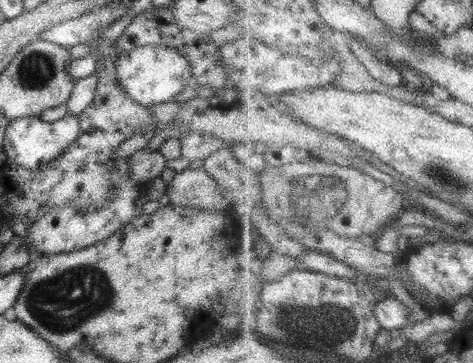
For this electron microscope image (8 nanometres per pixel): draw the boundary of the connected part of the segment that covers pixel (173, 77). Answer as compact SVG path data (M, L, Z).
M165 44L137 45L132 50L122 50L116 68L118 85L124 89L128 99L146 107L174 101L186 86L195 83L189 62L175 48Z

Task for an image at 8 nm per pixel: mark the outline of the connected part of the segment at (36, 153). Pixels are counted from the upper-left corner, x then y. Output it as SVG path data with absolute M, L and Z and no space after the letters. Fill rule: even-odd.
M66 114L53 123L42 121L40 116L9 121L3 138L3 152L8 162L27 169L39 169L56 160L75 141L78 120L77 115Z

